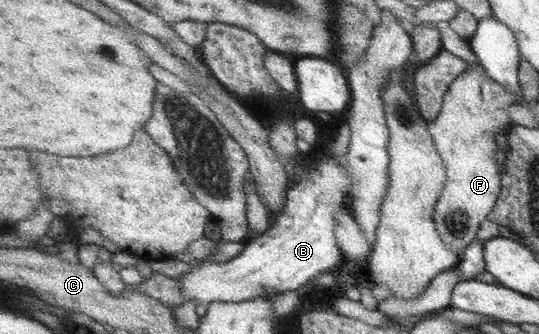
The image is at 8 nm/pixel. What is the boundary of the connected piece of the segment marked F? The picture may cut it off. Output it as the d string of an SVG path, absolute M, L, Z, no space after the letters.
M480 62L479 65L469 65L469 69L455 79L455 83L451 85L451 89L445 97L445 105L443 105L443 111L439 113L439 119L430 123L430 131L438 143L443 159L446 160L447 175L450 176L447 178L447 189L439 200L435 219L445 243L462 257L465 255L467 247L477 241L483 223L490 219L498 206L499 198L502 197L504 159L501 149L497 145L497 133L502 131L510 136L511 128L515 125L512 121L511 107L519 103L522 98L523 96L519 93L515 93L493 79L486 68L481 67Z

